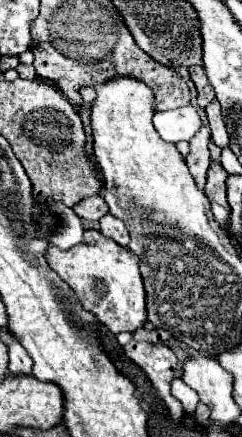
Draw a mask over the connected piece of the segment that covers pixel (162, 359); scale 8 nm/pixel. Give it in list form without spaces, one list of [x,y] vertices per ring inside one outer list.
[[[131,339],[123,349],[125,349],[125,355],[147,373],[153,387],[157,389],[161,399],[167,403],[167,407],[171,411],[171,417],[175,421],[183,419],[183,407],[169,393],[171,381],[173,381],[173,377],[179,369],[175,353],[167,345],[141,343],[141,341],[135,341],[135,339]]]

